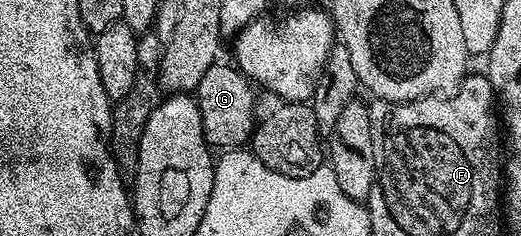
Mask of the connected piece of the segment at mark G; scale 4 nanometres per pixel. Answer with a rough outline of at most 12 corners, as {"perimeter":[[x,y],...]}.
{"perimeter":[[219,61],[196,92],[214,149],[249,144],[255,88]]}

